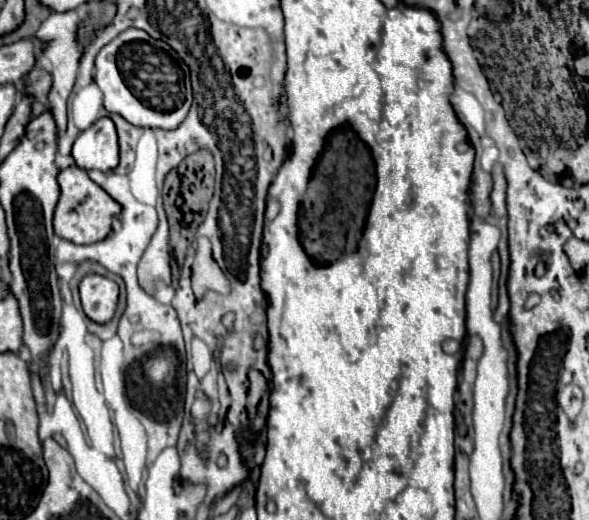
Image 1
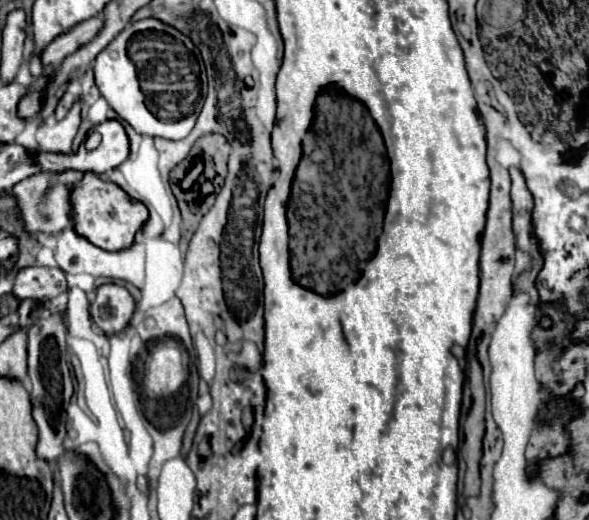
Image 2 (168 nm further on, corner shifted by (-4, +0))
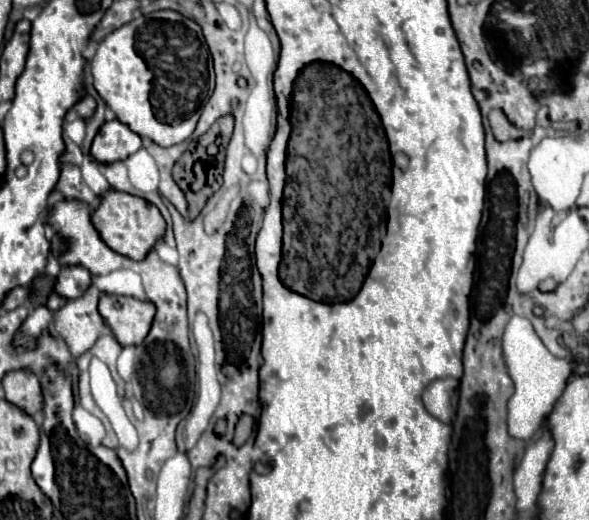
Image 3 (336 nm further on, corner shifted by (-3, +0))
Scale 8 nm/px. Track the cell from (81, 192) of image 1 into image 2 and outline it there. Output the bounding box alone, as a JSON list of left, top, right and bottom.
[70,173,148,251]

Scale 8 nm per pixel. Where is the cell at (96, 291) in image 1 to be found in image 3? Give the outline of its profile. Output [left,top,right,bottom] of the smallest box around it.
[99,293,155,347]

